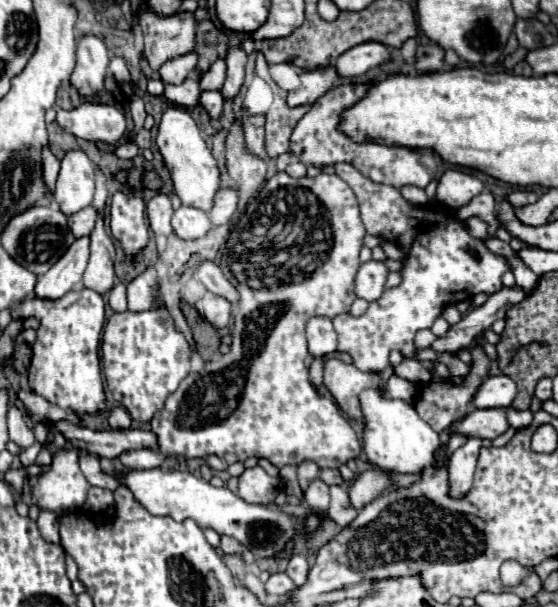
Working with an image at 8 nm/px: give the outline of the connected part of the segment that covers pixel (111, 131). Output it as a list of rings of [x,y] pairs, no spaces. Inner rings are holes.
[[[84,102],[72,110],[58,108],[56,122],[66,132],[90,142],[118,142],[126,134],[124,114],[118,108],[100,102]]]

